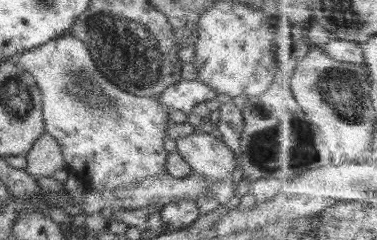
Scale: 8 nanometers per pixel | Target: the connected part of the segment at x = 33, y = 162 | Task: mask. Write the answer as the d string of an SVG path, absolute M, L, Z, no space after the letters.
M47 132L35 141L27 154L27 168L24 170L36 181L39 177L53 178L58 170L65 169L60 146Z

